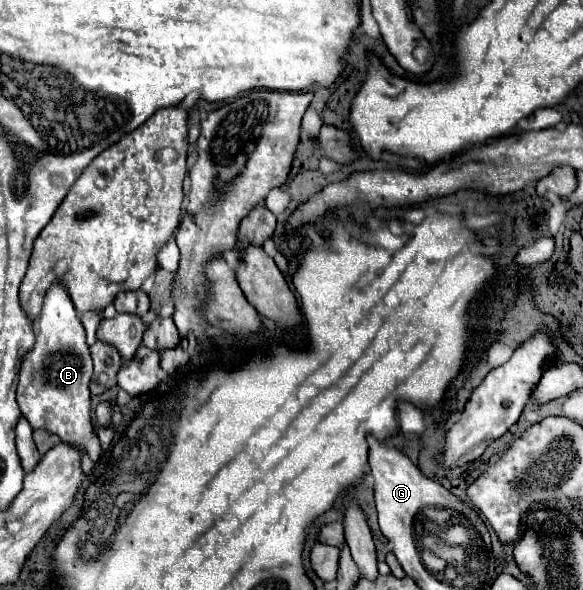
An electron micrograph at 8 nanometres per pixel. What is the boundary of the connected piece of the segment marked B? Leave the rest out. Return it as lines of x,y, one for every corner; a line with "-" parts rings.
55,280
47,290
43,310
35,322
37,340
35,346
23,356
17,386
21,414
33,428
47,428
63,442
83,450
83,472
91,478
101,456
99,438
93,432
89,414
89,380
93,376
93,358
89,344
85,342
85,328
61,280

